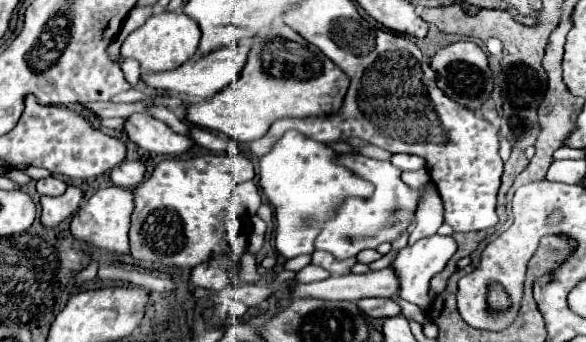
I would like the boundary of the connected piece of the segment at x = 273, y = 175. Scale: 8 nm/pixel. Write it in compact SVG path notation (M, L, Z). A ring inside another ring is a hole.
M295 130L285 132L283 138L279 138L277 144L271 148L271 152L259 158L259 174L263 194L267 196L267 202L275 208L275 246L279 254L285 258L311 254L315 250L313 240L319 234L319 230L303 226L303 220L307 216L325 220L327 216L333 216L335 206L345 198L369 198L373 194L373 184L357 178L355 174L351 176L347 168L335 164L335 152L331 148L311 138L305 138Z

